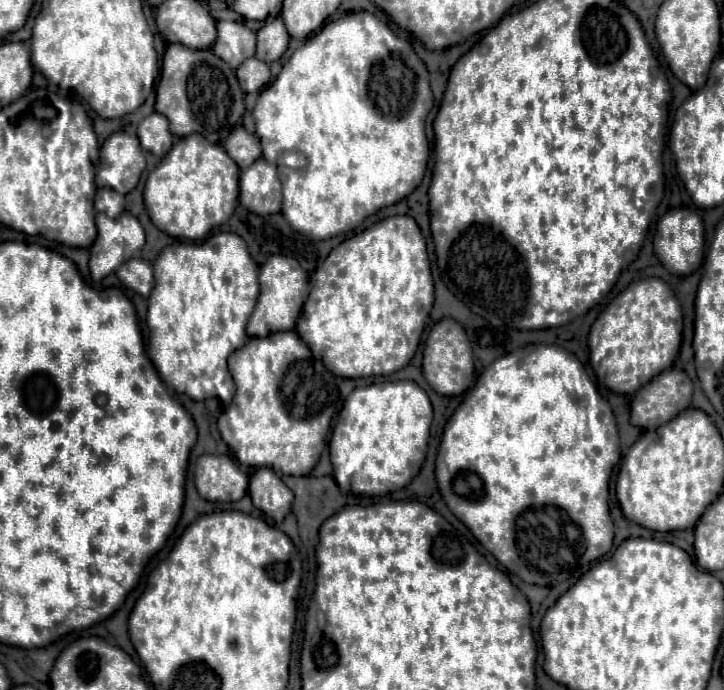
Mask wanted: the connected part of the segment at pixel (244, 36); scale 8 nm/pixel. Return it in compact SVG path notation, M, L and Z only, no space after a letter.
M217 21L215 55L237 69L245 59L255 55L255 33L237 21Z

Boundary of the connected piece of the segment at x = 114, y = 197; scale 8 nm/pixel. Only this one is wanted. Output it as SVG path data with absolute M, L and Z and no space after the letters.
M111 189L97 191L97 195L95 195L95 209L97 211L103 211L115 219L123 213L123 207L125 207L125 197L119 195L117 191L111 191Z

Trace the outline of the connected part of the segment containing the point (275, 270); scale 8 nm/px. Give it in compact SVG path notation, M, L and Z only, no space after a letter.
M271 255L261 265L259 283L261 283L261 293L259 293L255 311L249 319L247 333L251 337L267 337L269 333L275 333L275 331L293 329L307 293L307 273L301 269L299 261L285 255Z

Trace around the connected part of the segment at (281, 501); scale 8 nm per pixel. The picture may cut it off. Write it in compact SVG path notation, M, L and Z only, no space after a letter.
M261 467L251 475L249 495L253 499L253 505L271 517L277 525L289 513L293 503L291 489L275 475L275 471L267 467Z

